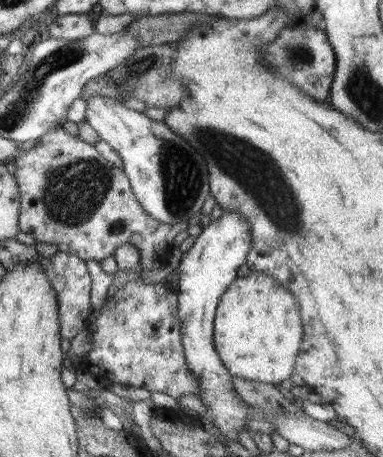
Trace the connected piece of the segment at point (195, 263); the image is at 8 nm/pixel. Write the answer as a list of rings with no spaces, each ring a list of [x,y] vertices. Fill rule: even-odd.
[[[224,211],[219,220],[212,221],[194,239],[191,249],[183,253],[177,271],[176,294],[181,324],[181,344],[187,360],[187,369],[199,380],[199,398],[204,404],[209,419],[223,434],[224,439],[235,441],[237,433],[245,431],[246,421],[253,417],[250,407],[235,393],[232,376],[223,366],[214,347],[214,320],[221,296],[233,280],[238,277],[238,269],[246,263],[252,242],[250,225],[238,213]]]

